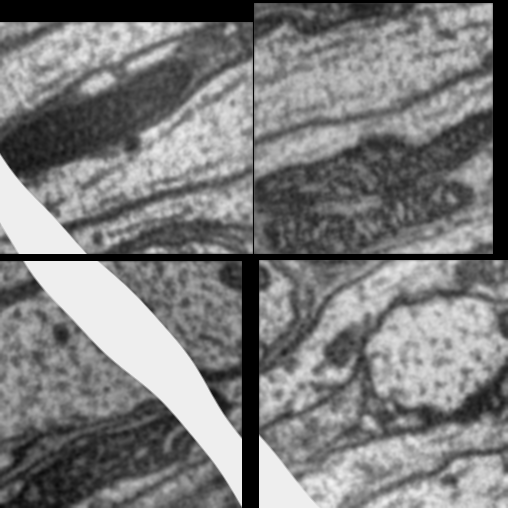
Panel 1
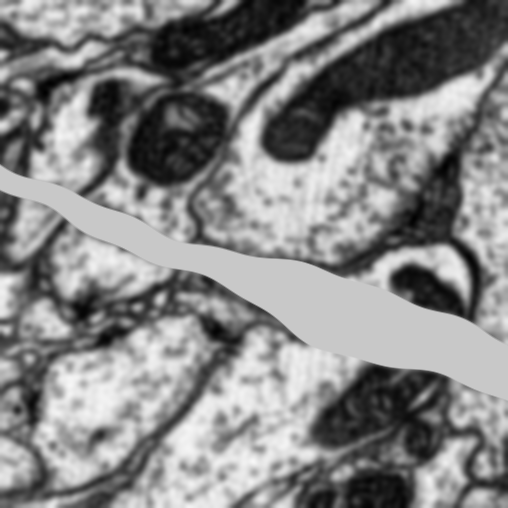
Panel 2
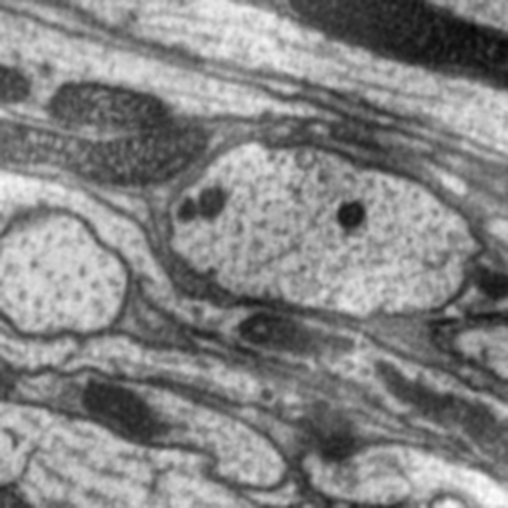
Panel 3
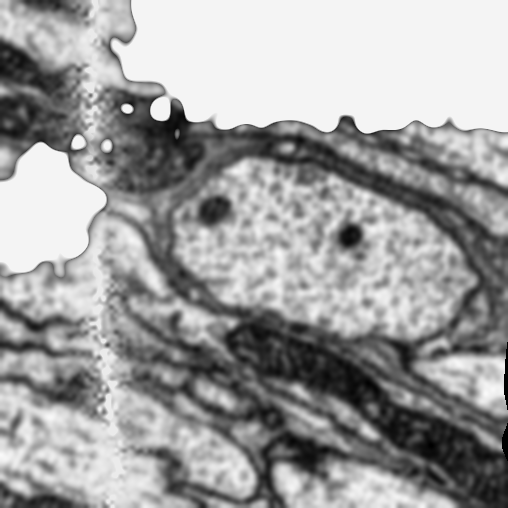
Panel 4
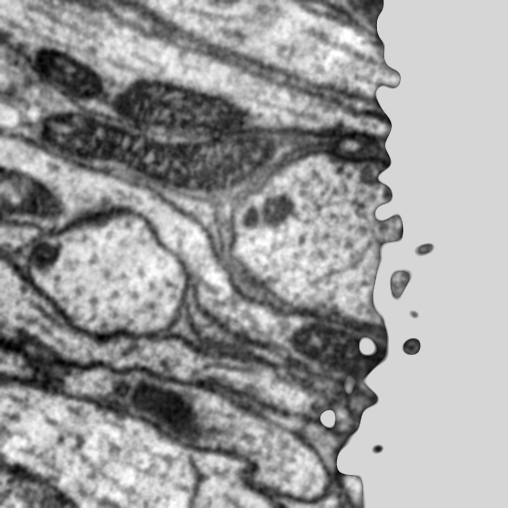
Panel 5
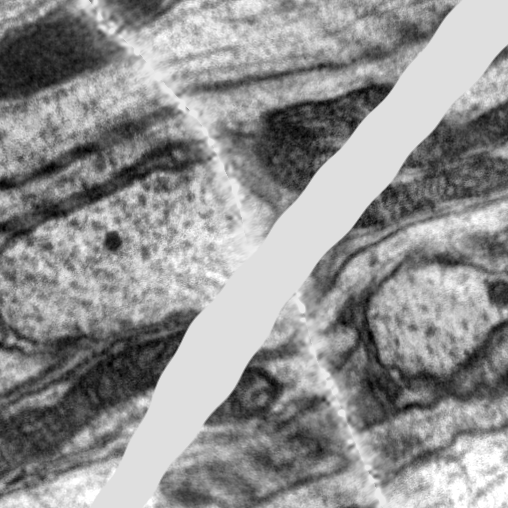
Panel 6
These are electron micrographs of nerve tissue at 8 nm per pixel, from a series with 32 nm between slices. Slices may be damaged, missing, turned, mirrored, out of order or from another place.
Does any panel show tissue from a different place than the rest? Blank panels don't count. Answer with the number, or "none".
2

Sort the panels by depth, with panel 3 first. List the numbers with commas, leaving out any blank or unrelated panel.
3, 5, 4, 6, 1

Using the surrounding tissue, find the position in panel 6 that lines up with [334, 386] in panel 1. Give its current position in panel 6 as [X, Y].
[345, 353]

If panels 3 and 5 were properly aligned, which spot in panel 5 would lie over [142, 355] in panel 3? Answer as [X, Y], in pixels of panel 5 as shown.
[195, 358]

